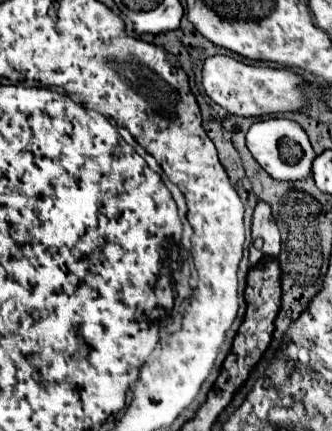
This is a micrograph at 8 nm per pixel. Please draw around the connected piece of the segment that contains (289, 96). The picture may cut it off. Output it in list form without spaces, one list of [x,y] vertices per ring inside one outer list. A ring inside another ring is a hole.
[[[213,55],[203,63],[203,89],[223,109],[241,117],[263,117],[273,113],[297,111],[303,107],[303,95],[299,89],[301,79],[287,69],[251,67],[233,57]]]

